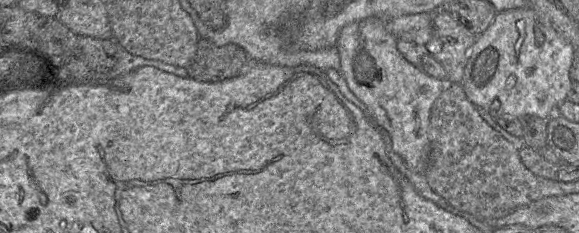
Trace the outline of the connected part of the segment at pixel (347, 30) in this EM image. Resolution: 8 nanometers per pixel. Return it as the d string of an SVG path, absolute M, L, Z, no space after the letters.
M369 17L346 25L336 43L340 71L352 93L363 102L377 124L390 137L391 149L414 172L425 173L430 155L431 107L447 81L429 76L408 62L397 48L394 36L380 18Z

